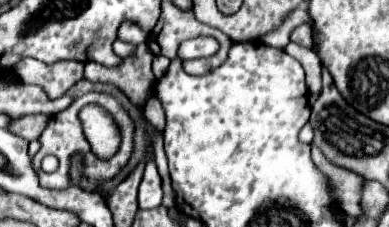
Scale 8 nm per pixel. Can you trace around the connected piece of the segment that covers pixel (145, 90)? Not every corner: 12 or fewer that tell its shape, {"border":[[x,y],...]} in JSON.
{"border":[[138,44],[118,66],[88,62],[84,78],[110,82],[144,106],[156,78],[154,54]]}

